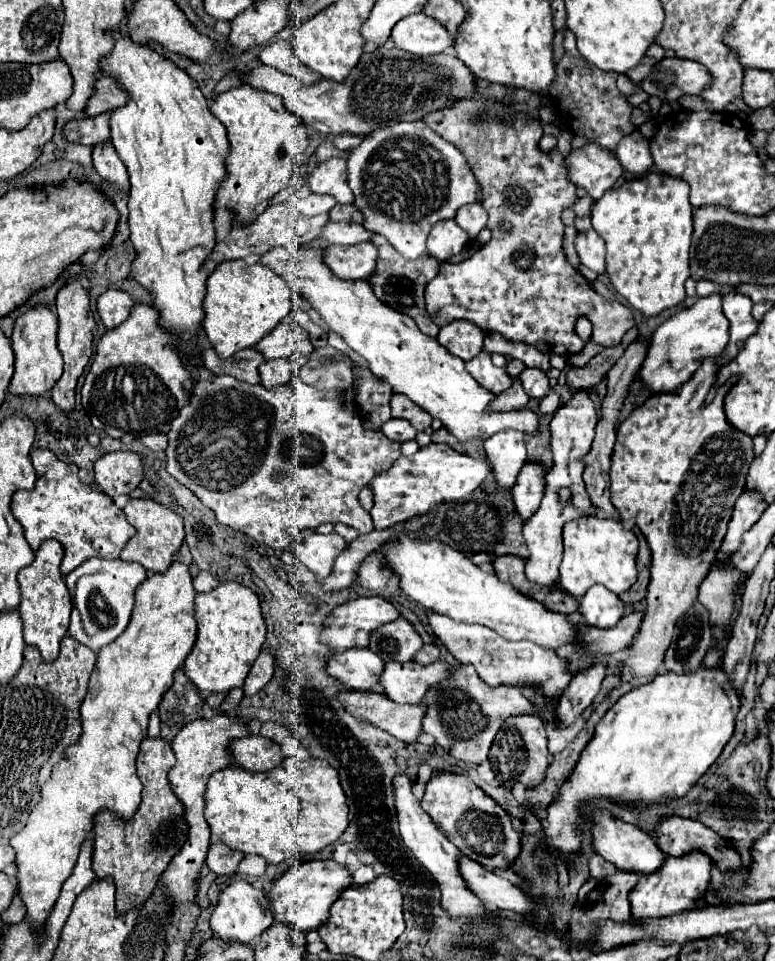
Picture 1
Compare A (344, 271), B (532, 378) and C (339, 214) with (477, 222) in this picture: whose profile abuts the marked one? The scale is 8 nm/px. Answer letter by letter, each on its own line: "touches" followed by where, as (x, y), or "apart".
A: apart
B: apart
C: apart

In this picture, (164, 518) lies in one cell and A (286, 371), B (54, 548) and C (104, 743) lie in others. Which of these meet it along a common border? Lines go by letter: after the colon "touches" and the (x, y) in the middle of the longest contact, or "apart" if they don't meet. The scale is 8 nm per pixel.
A: apart
B: apart
C: touches (163, 570)

